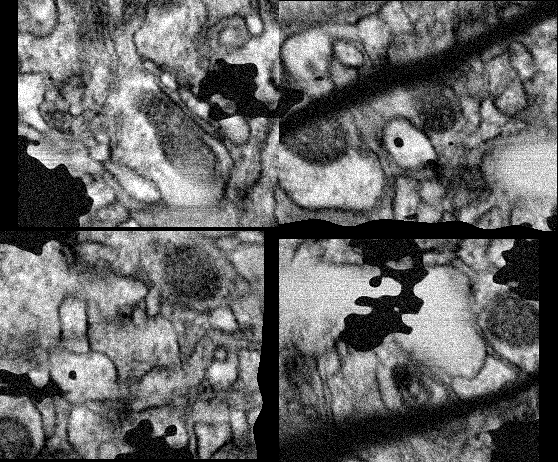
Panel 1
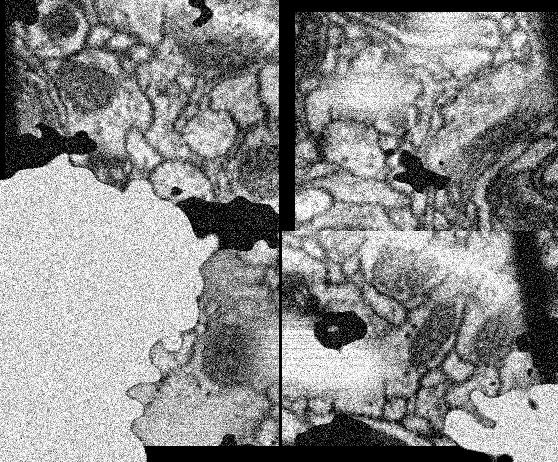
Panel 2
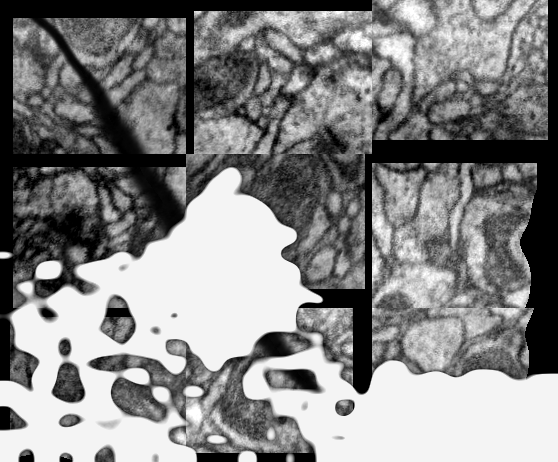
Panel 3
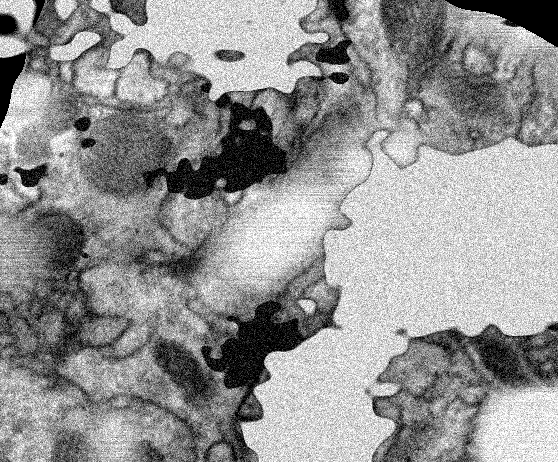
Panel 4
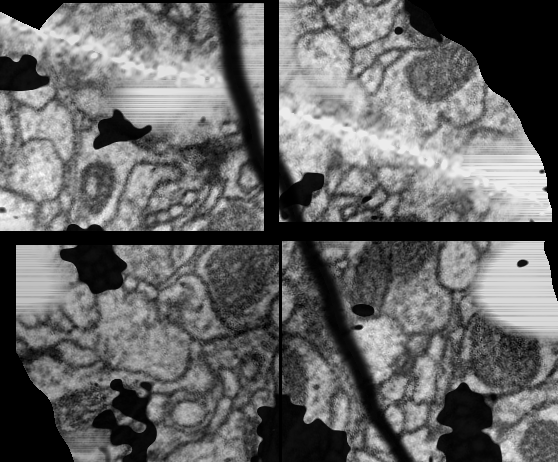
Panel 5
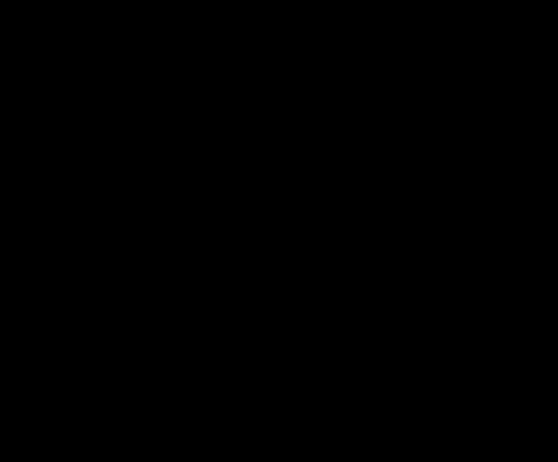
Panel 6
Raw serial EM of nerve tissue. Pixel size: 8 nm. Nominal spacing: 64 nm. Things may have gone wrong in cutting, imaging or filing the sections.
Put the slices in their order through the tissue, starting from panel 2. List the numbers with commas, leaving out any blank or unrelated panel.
2, 4, 1, 5, 3

